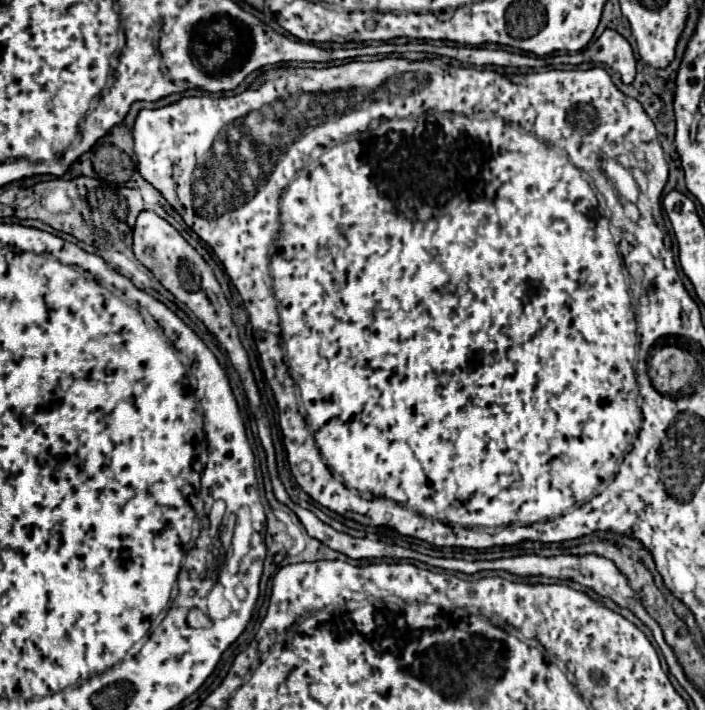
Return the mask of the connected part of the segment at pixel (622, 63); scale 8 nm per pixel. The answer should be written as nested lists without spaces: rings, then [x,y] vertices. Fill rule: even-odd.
[[[604,30],[598,38],[598,64],[610,66],[614,72],[620,74],[624,84],[630,84],[636,74],[636,60],[632,48],[624,36],[616,30]]]

